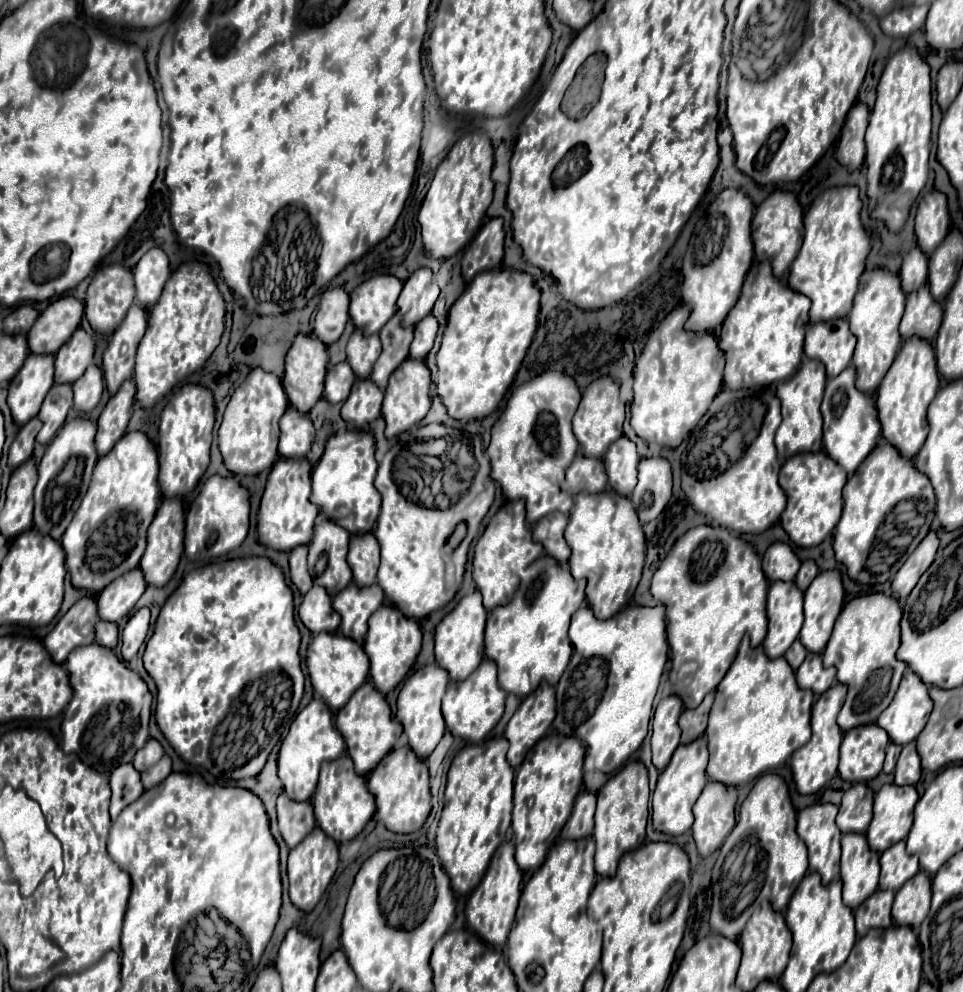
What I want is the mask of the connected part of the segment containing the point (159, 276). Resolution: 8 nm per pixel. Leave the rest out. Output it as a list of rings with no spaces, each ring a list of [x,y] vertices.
[[[151,248],[133,268],[137,304],[143,308],[153,308],[169,276],[171,276],[171,268],[167,254],[161,248]]]

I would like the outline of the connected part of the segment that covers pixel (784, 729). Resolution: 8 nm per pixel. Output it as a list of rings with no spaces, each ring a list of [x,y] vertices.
[[[745,636],[735,662],[731,664],[727,676],[715,692],[715,702],[709,714],[707,744],[709,744],[709,766],[705,770],[707,778],[721,782],[727,788],[739,788],[757,780],[767,770],[783,766],[795,750],[811,740],[811,710],[815,696],[811,690],[801,690],[795,682],[795,672],[785,658],[771,660],[765,656],[763,648],[753,648]]]

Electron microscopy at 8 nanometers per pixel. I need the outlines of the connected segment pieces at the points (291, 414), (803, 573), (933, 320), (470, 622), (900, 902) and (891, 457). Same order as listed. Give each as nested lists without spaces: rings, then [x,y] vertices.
[[[287,408],[281,420],[281,438],[279,438],[279,454],[283,458],[303,460],[311,452],[311,444],[315,438],[315,428],[309,416],[295,412],[295,408]]]
[[[805,560],[805,562],[801,564],[799,576],[795,578],[795,584],[797,584],[797,588],[799,588],[801,592],[805,592],[817,574],[819,574],[819,570],[817,570],[817,564],[815,564],[813,560]]]
[[[921,286],[919,290],[911,292],[907,296],[905,314],[901,320],[901,338],[923,338],[931,342],[937,336],[939,324],[943,322],[943,308],[941,304],[931,296],[927,286]]]
[[[479,592],[465,596],[459,602],[459,606],[439,622],[435,630],[435,658],[437,658],[437,664],[449,672],[451,680],[457,680],[457,682],[465,680],[483,662],[485,622],[487,622],[487,610],[483,606],[483,598],[479,596]]]
[[[921,870],[897,894],[893,902],[893,920],[897,926],[919,928],[931,906],[931,880]]]
[[[879,444],[871,456],[867,456],[867,464],[849,478],[843,488],[843,516],[833,534],[833,552],[835,560],[845,566],[851,580],[857,580],[859,572],[865,568],[865,560],[869,556],[871,544],[875,542],[875,534],[885,522],[887,514],[903,500],[933,500],[933,486],[927,476],[915,470],[911,460],[903,460],[891,444]]]

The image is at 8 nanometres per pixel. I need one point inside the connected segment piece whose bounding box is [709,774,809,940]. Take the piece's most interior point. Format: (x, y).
(763, 859)

